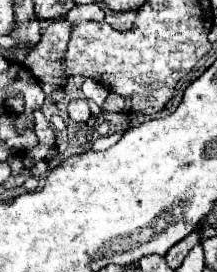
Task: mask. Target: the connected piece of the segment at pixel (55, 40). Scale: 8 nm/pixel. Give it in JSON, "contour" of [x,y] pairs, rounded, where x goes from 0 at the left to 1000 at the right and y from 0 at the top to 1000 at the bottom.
{"contour":[[[263,74],[217,96],[217,110],[189,125],[189,147],[124,191],[124,221],[106,235],[152,265],[152,279],[189,309],[235,316],[290,309],[290,257],[263,235],[272,228],[263,206],[300,191],[309,147],[318,147],[309,81]]]}

